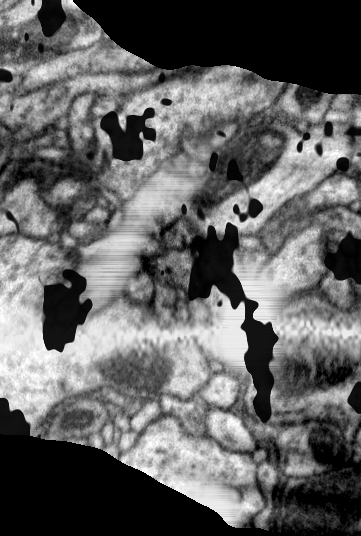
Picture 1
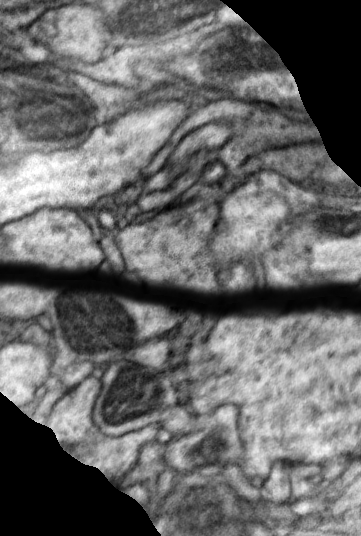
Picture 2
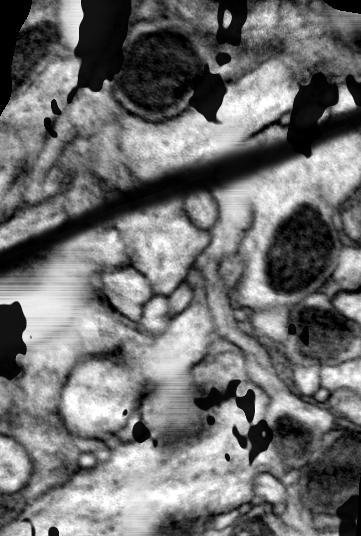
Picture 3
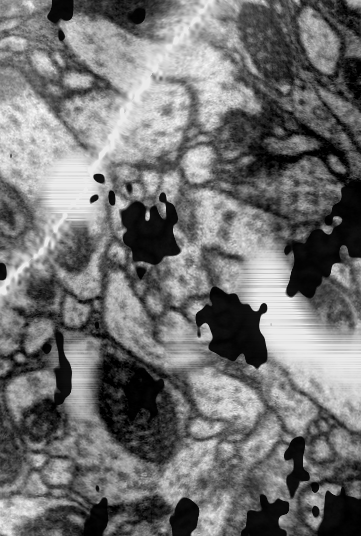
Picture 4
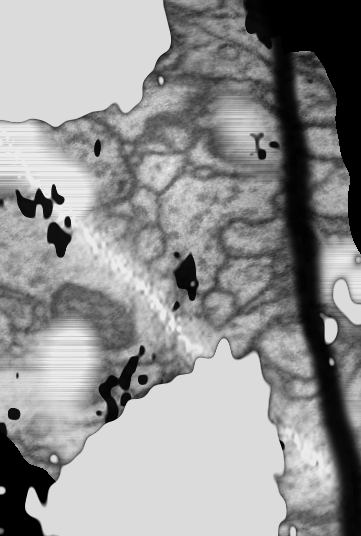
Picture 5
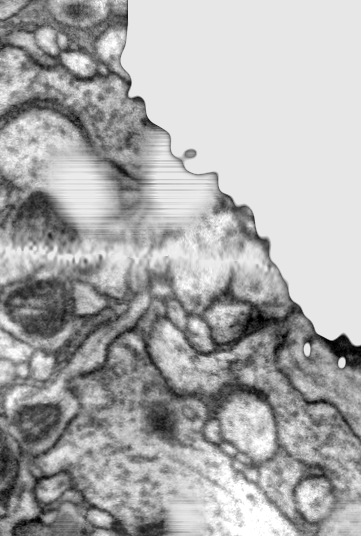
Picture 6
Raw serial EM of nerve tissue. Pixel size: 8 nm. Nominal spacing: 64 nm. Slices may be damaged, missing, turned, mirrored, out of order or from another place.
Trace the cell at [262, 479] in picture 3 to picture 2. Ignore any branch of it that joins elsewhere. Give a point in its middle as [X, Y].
[276, 489]

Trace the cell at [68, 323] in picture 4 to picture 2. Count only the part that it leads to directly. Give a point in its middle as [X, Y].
[154, 353]

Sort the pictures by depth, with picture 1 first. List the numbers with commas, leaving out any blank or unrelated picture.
1, 4, 5, 3, 6, 2

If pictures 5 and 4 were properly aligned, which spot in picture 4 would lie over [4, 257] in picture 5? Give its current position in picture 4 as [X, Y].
[27, 166]

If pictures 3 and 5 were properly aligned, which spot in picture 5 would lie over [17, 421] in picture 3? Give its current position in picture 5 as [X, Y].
[344, 357]

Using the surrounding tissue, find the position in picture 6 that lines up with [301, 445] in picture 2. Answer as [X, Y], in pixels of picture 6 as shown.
[93, 482]

